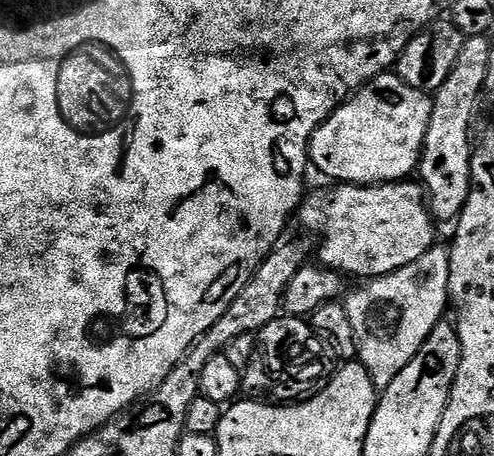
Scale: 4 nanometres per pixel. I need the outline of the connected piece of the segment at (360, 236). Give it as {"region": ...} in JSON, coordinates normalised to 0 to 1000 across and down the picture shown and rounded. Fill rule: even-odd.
{"region":[[[810,397],[806,401],[771,401],[765,406],[678,406],[672,408],[672,419],[654,419],[648,428],[623,425],[615,434],[611,454],[601,465],[601,489],[615,498],[621,507],[632,507],[634,513],[646,515],[646,542],[642,533],[642,568],[652,583],[664,594],[684,594],[696,607],[709,603],[743,603],[735,607],[757,607],[761,603],[785,603],[804,590],[812,590],[820,581],[836,581],[836,572],[844,572],[844,564],[852,564],[868,548],[883,539],[881,498],[885,500],[883,482],[872,469],[872,458],[866,439],[860,434],[860,421],[846,399],[840,397]]]}

